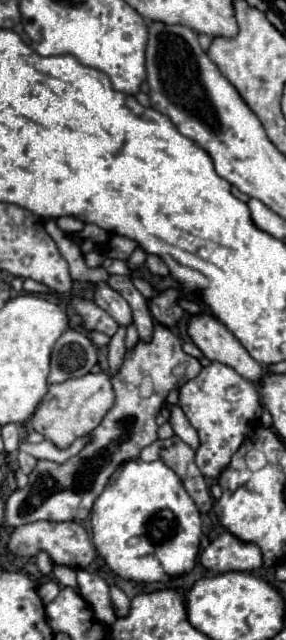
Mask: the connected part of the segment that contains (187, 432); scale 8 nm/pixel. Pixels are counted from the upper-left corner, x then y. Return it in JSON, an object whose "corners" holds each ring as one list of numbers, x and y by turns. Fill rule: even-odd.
{"corners":[[166,403,166,409,170,411,170,425,172,425,174,433,180,439,184,439,184,443,188,443,192,449,196,449,198,447,198,435,196,435,196,429,186,419,184,411,178,405,170,405,170,403]]}

